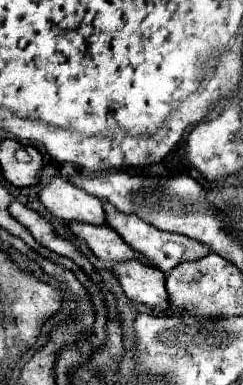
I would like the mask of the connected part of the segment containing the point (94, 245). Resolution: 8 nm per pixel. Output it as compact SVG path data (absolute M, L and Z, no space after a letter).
M70 222L68 230L86 242L86 246L94 252L96 258L100 260L112 260L112 262L122 262L122 260L134 260L138 254L126 246L126 242L108 226L94 226L86 222Z

